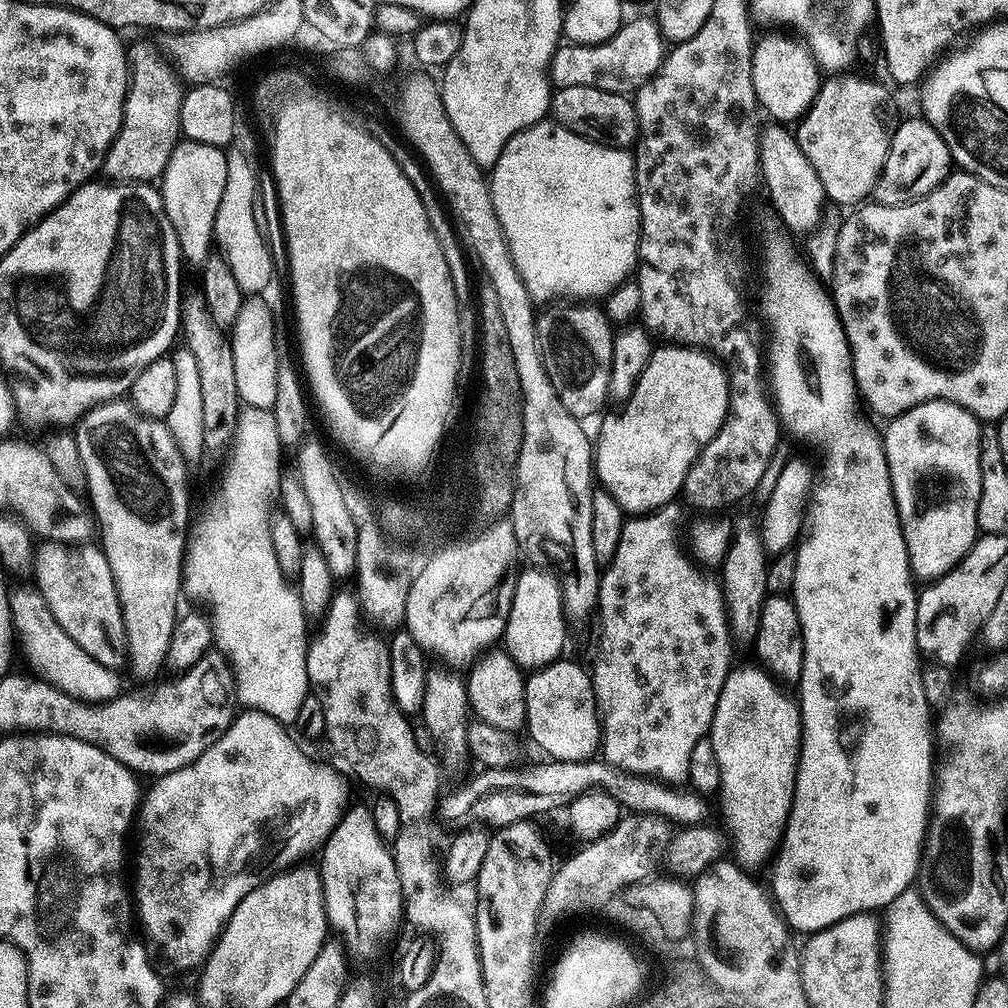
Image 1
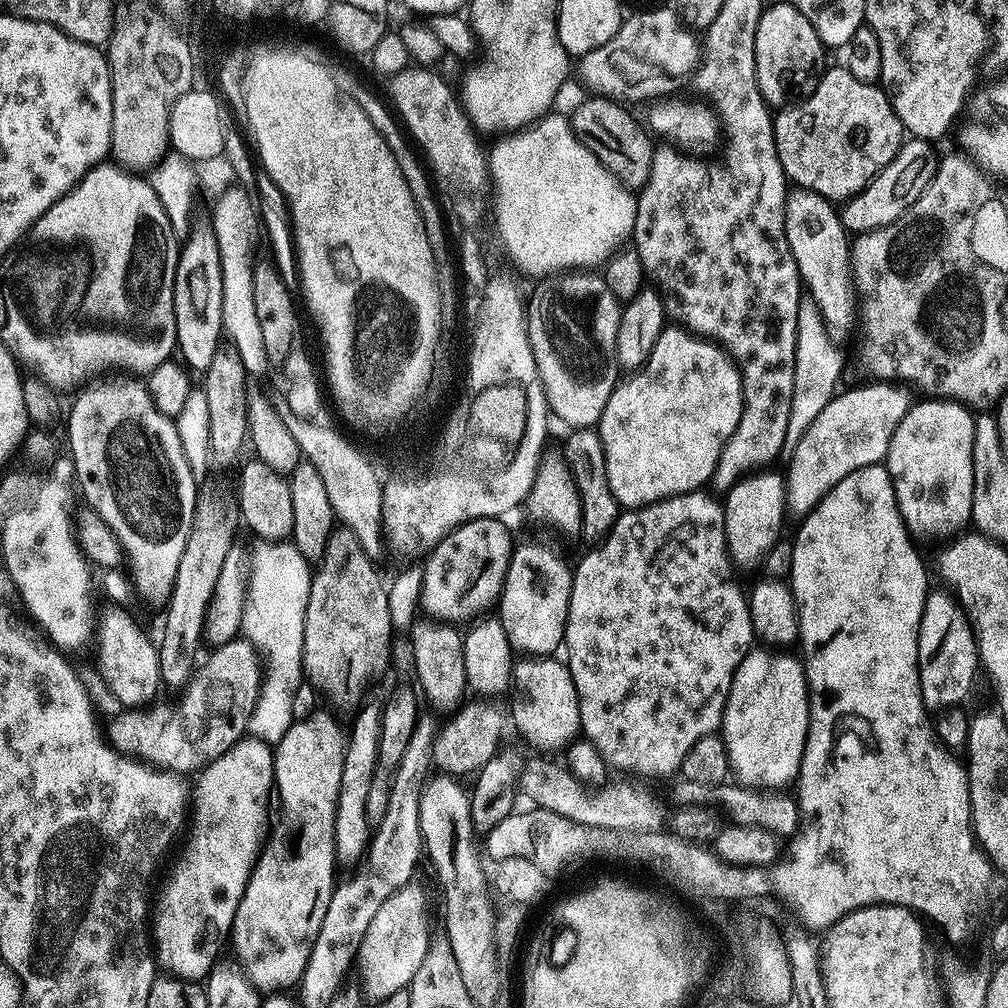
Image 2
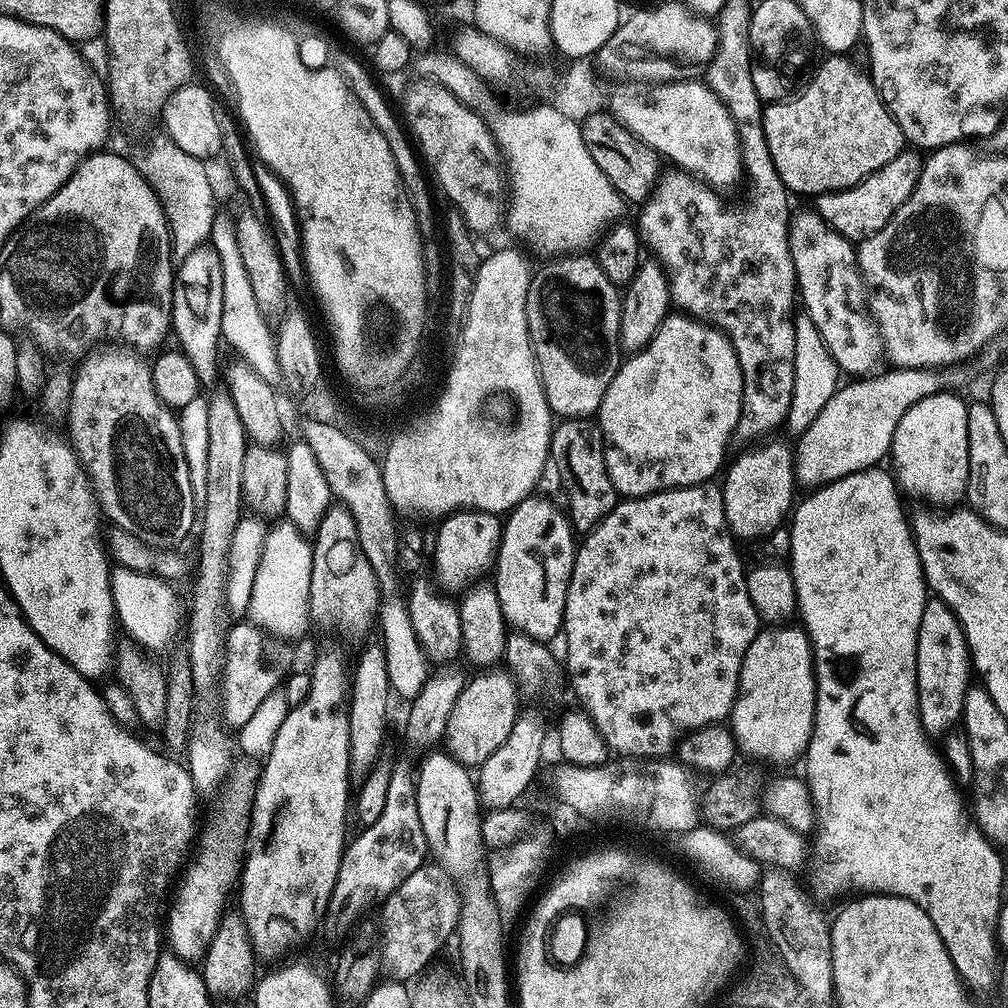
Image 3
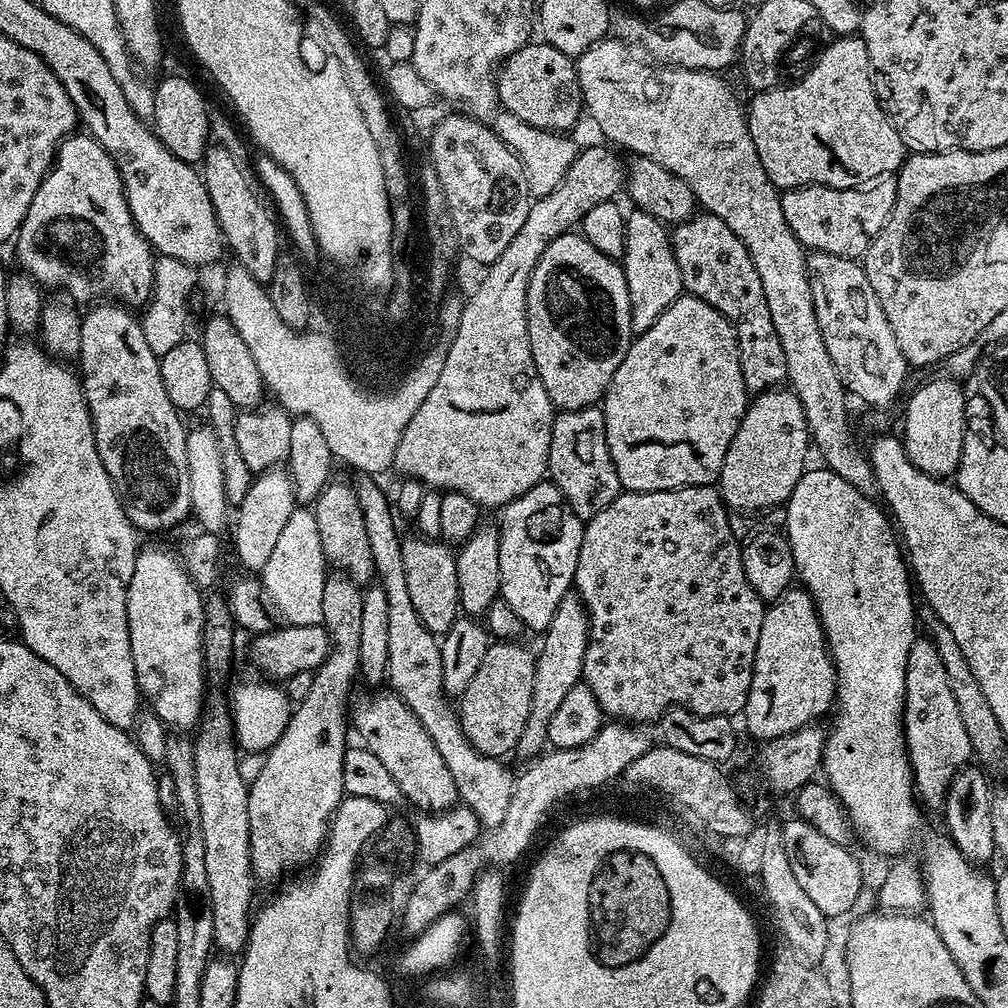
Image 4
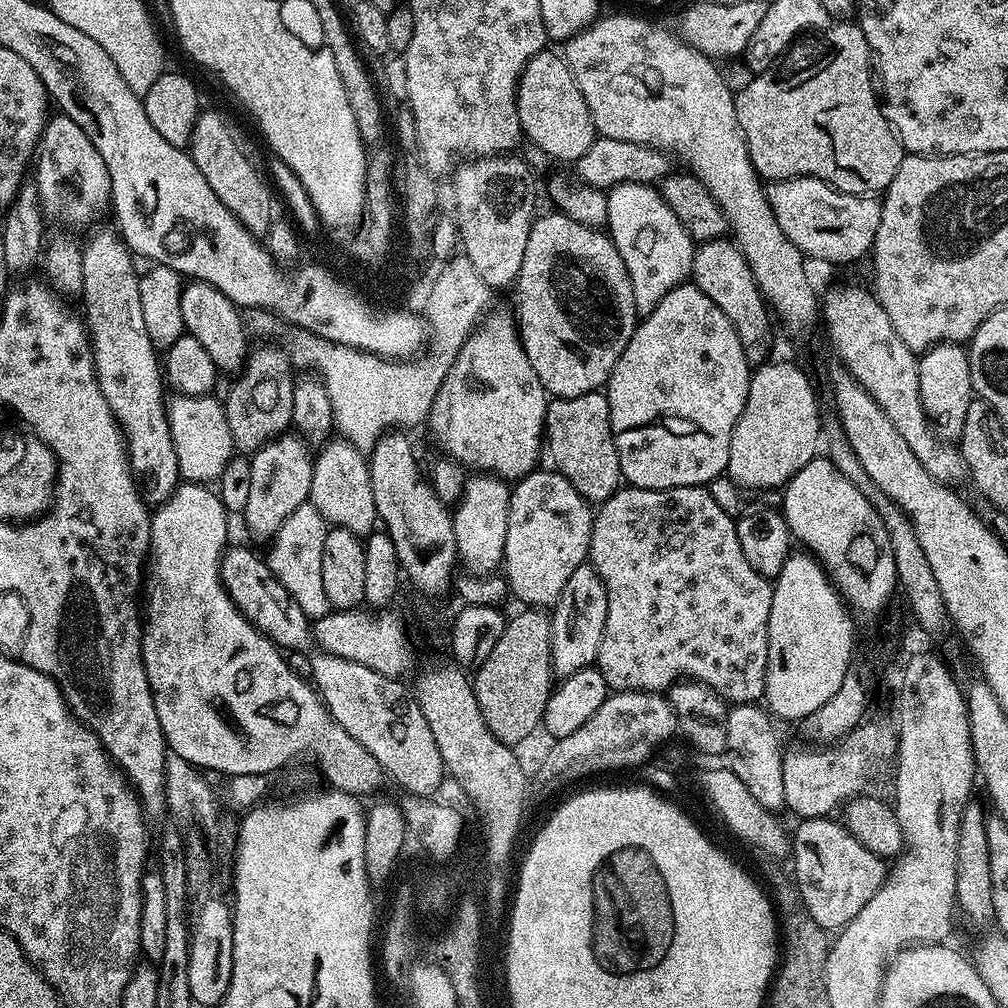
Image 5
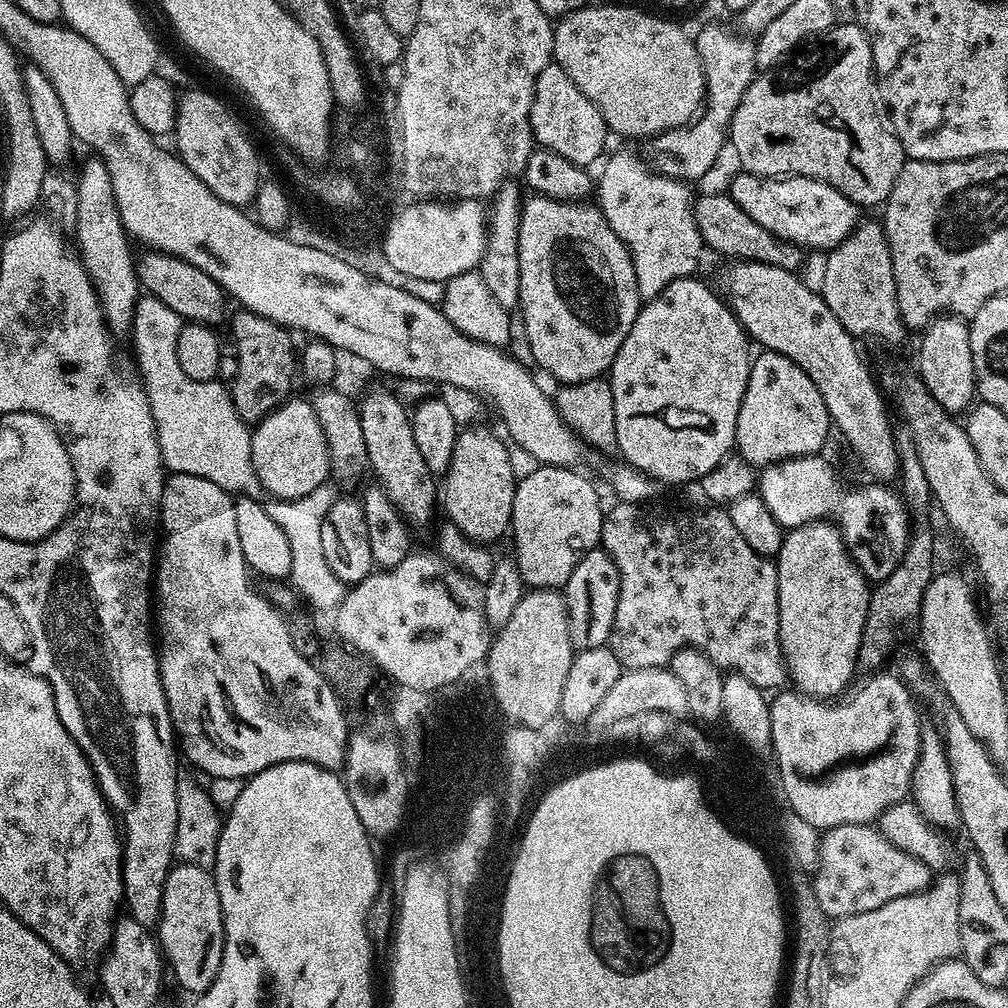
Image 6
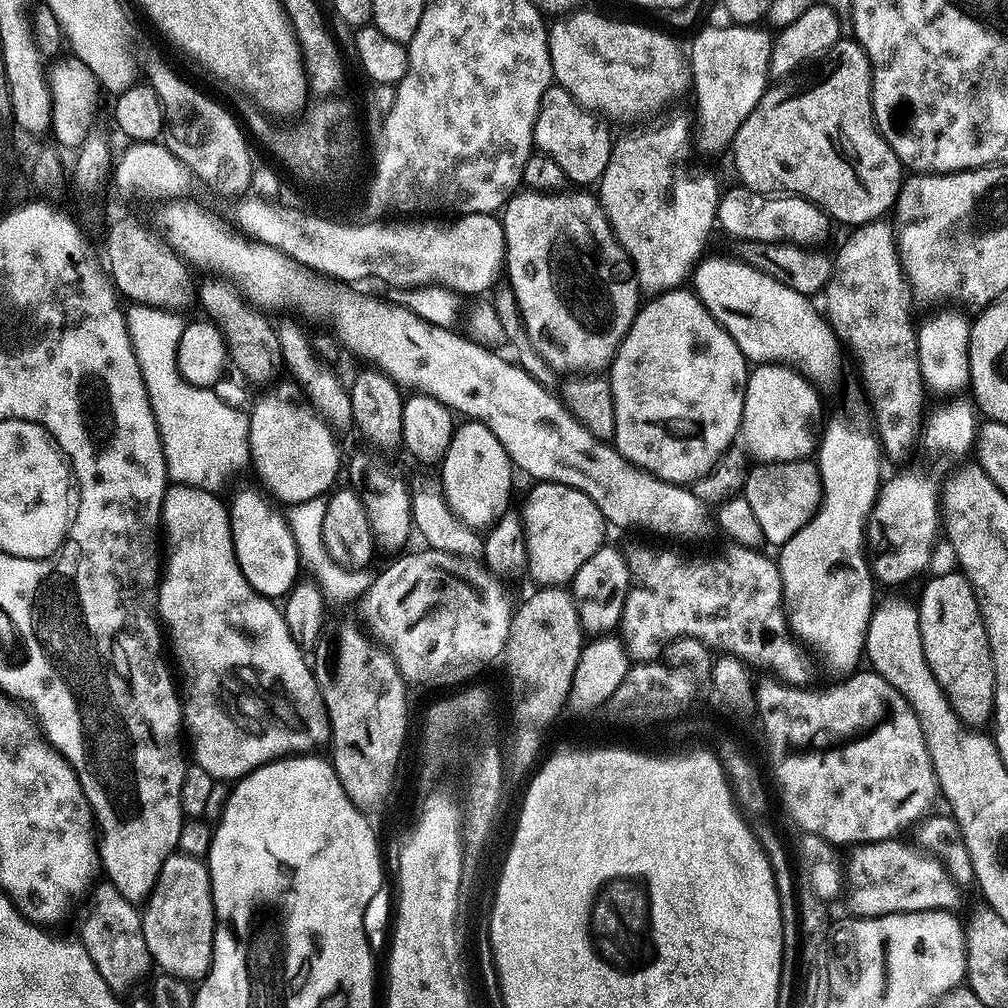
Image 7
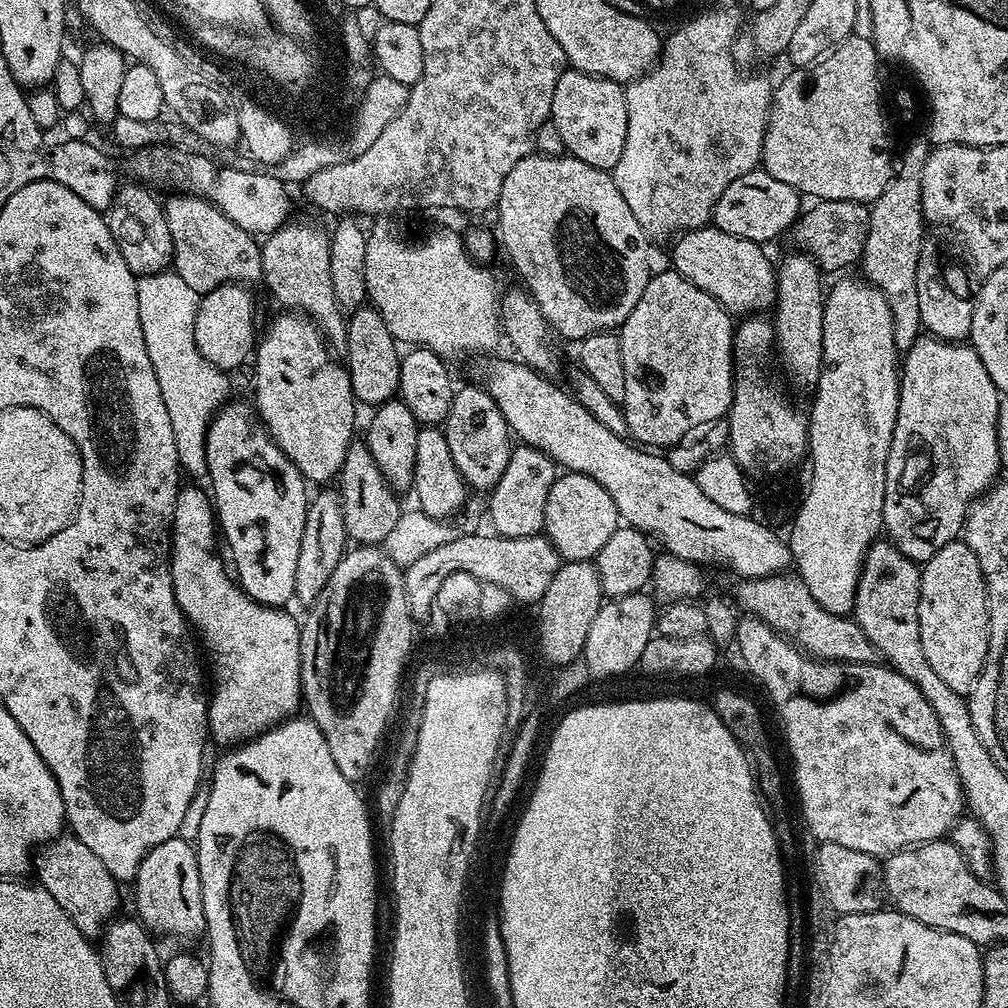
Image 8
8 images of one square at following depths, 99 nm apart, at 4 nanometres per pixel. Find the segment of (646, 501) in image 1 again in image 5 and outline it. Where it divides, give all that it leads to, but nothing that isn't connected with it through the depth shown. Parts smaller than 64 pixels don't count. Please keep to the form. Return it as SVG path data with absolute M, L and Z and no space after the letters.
M691 282L679 284L677 288L670 290L670 294L666 294L666 298L662 298L662 302L658 302L658 306L654 306L652 313L637 323L634 334L630 338L626 350L622 350L606 385L606 395L610 402L610 426L618 450L621 477L631 487L653 488L654 490L681 488L682 486L691 488L708 486L711 485L711 480L718 479L720 475L723 477L730 458L732 431L746 406L749 379L750 365L730 318L726 318L726 314L722 314L722 310L718 306L714 306L714 302L710 302L710 298L706 298L706 294L702 294L702 290L698 290L696 285Z

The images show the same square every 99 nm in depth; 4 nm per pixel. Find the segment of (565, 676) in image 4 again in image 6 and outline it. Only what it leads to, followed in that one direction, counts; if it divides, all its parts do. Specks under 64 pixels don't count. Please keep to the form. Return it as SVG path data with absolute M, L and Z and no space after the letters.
M603 550L586 553L574 566L570 578L564 584L562 595L568 615L568 643L576 652L588 648L603 648L609 643L614 626L614 614L618 610L620 575L614 562Z

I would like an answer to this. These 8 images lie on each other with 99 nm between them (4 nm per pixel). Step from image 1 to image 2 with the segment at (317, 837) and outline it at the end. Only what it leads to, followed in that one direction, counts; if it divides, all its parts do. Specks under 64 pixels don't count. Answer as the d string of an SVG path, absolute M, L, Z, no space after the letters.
M242 738L218 759L206 765L195 780L196 789L193 787L190 792L188 841L185 842L180 857L173 862L172 873L161 886L156 900L154 896L154 907L150 912L150 932L154 937L154 955L159 967L177 980L200 982L211 974L221 959L220 951L226 948L238 902L242 902L248 880L262 856L262 849L269 835L268 803L272 796L274 800L276 782L273 749L260 739Z

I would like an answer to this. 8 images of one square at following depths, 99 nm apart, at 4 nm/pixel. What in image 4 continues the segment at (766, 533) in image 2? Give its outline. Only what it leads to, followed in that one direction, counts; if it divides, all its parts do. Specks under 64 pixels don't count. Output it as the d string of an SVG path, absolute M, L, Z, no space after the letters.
M779 387L759 393L744 409L744 417L740 419L738 430L726 450L718 481L720 497L729 509L741 508L744 512L752 512L755 508L771 510L783 505L805 474L806 465L809 463L808 448L810 452L806 414L795 392Z

